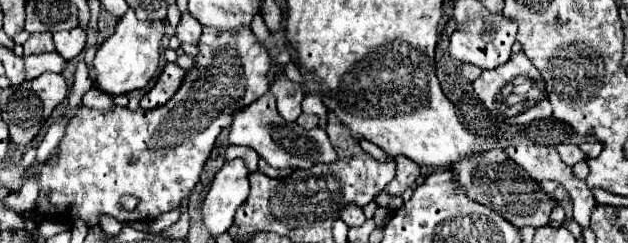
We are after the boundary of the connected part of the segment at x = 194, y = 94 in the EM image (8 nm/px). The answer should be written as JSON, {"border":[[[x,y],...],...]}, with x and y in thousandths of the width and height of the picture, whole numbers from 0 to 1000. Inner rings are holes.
{"border":[[[385,103],[385,111],[376,111],[376,119],[369,119],[369,128],[350,128],[350,119],[338,119],[338,111],[322,111],[322,152],[318,152],[318,169],[315,169],[315,202],[318,202],[318,210],[315,210],[315,226],[309,235],[309,267],[296,292],[287,366],[283,366],[280,391],[277,391],[268,424],[261,424],[258,440],[236,449],[236,457],[229,457],[229,449],[213,449],[213,457],[207,457],[207,449],[197,449],[197,440],[185,440],[182,457],[159,457],[159,449],[140,449],[140,440],[124,440],[124,449],[121,449],[121,465],[108,490],[105,547],[102,547],[102,564],[99,564],[99,580],[96,580],[96,646],[92,646],[92,663],[83,671],[83,679],[51,679],[51,687],[45,695],[45,712],[41,712],[41,737],[51,728],[54,712],[61,712],[61,737],[64,737],[64,811],[61,811],[61,827],[57,827],[61,877],[73,877],[76,893],[83,893],[83,901],[89,901],[89,909],[102,909],[102,918],[115,918],[118,901],[134,901],[134,909],[140,918],[140,934],[146,934],[146,926],[156,918],[156,893],[159,893],[162,877],[169,877],[169,885],[175,885],[175,893],[182,893],[182,901],[194,909],[194,918],[201,918],[201,909],[245,909],[252,885],[258,885],[258,877],[264,877],[264,868],[274,868],[274,860],[287,852],[287,827],[290,827],[293,811],[299,811],[303,786],[309,778],[309,761],[315,753],[318,712],[322,712],[322,687],[325,687],[325,671],[328,671],[328,654],[331,654],[331,638],[334,638],[334,621],[338,621],[338,605],[341,605],[341,580],[344,580],[347,547],[350,547],[357,523],[363,523],[363,514],[369,506],[369,465],[373,465],[376,449],[385,449],[385,440],[404,424],[404,416],[408,416],[411,399],[417,399],[417,391],[427,374],[427,358],[430,358],[430,350],[427,350],[430,235],[427,235],[427,218],[424,218],[420,185],[404,152],[404,136],[401,136],[398,111]],[[210,646],[217,654],[213,679],[207,679],[207,654],[210,654]],[[201,794],[217,802],[217,811],[223,819],[223,835],[220,835],[220,852],[217,852],[213,868],[197,868],[197,860],[191,852],[191,811],[201,802]]]}

